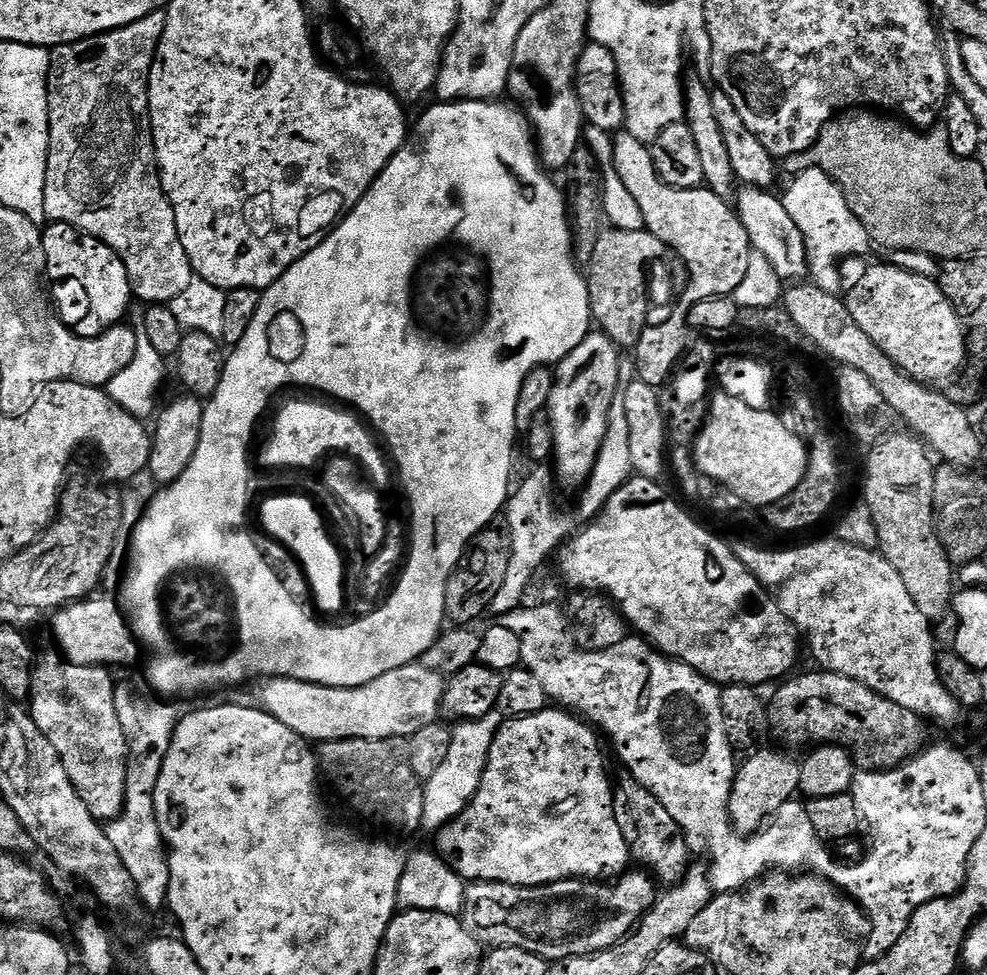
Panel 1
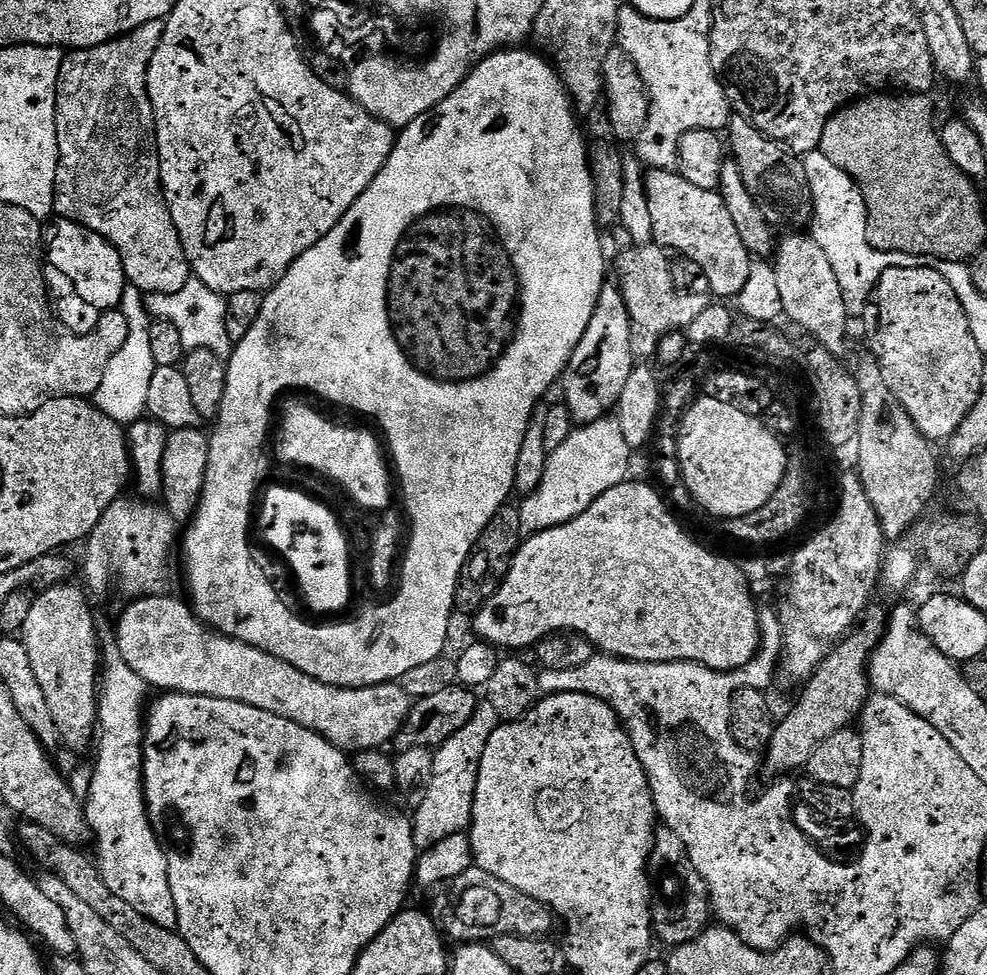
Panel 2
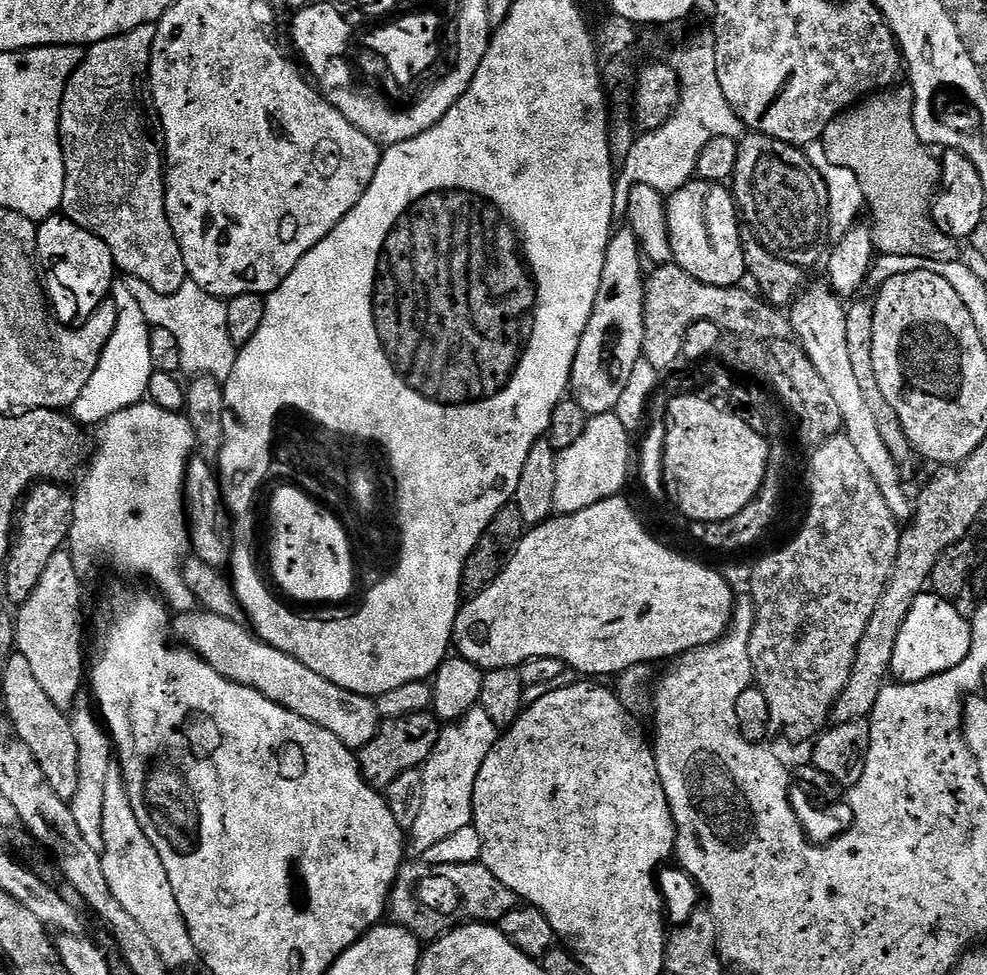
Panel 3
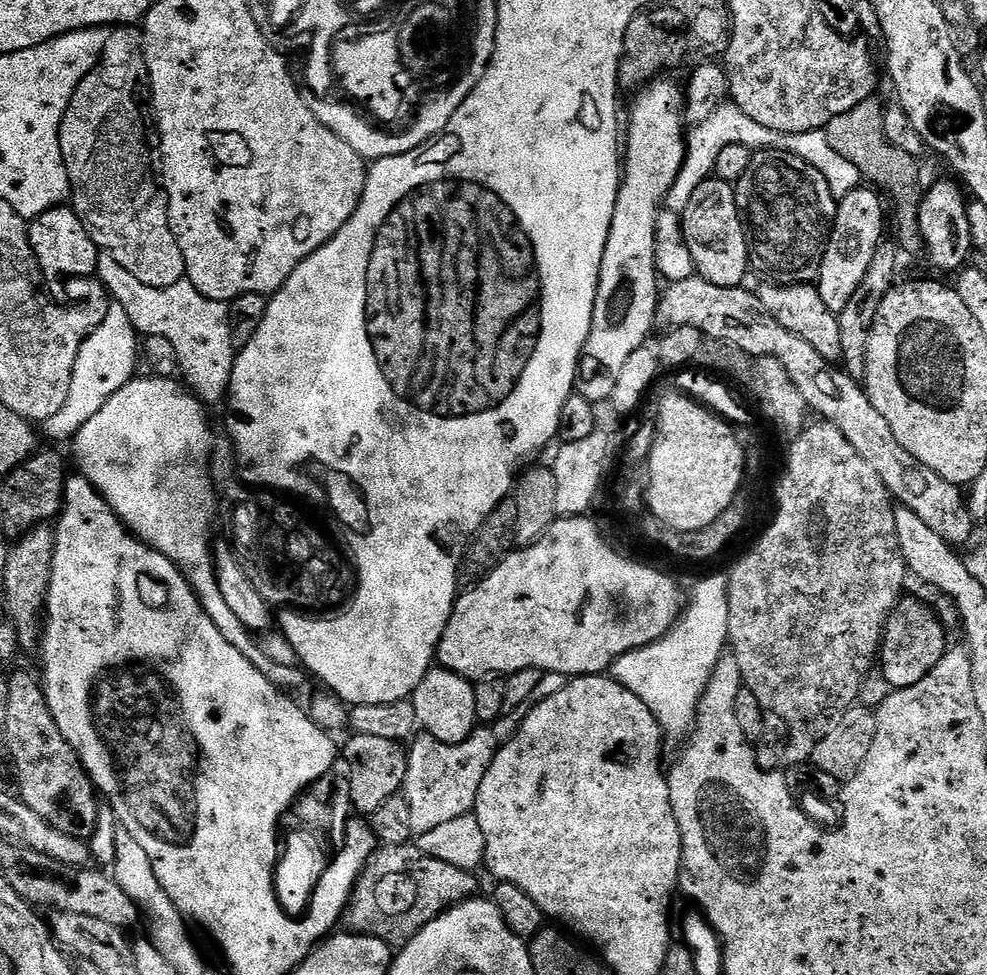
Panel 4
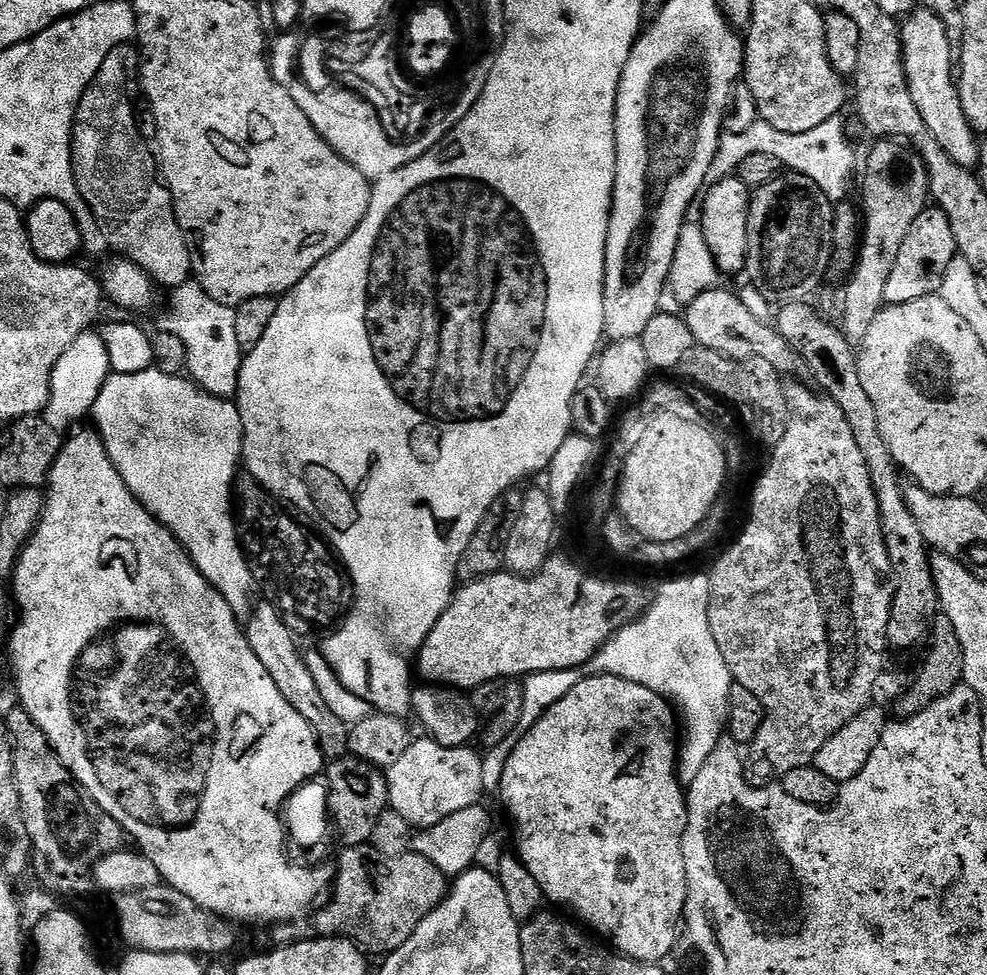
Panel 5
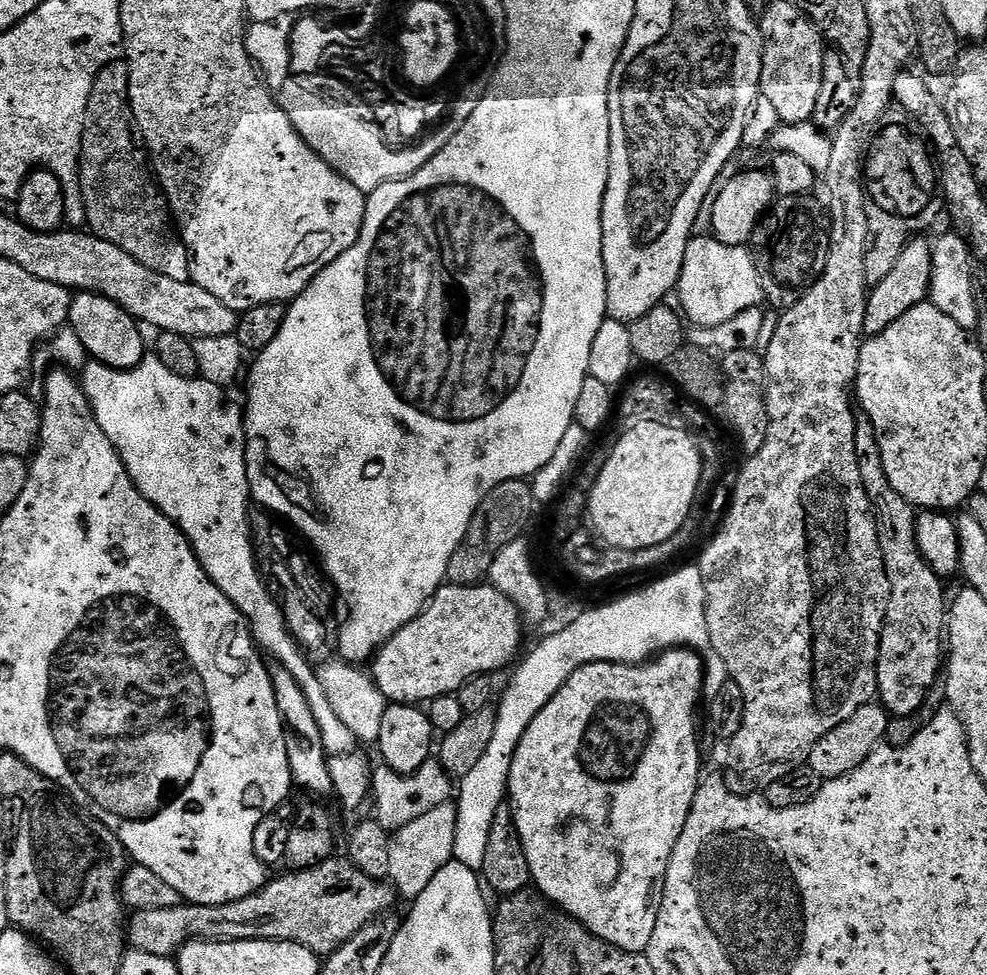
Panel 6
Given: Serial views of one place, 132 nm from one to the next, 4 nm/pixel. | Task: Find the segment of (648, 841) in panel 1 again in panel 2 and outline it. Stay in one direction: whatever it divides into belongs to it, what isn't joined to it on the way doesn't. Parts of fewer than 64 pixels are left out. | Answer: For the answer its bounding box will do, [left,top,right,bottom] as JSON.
[650,826,714,949]

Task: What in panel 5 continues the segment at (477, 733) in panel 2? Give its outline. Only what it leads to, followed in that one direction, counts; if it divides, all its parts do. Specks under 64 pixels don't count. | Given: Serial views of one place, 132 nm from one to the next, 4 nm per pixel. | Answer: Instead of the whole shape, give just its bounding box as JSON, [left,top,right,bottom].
[386,738,486,830]

